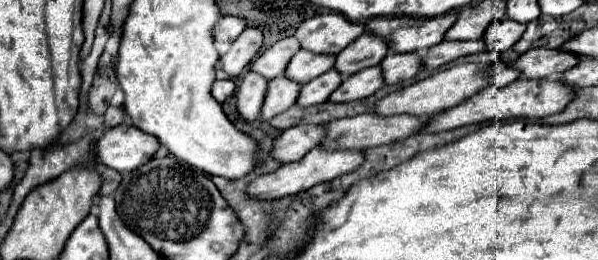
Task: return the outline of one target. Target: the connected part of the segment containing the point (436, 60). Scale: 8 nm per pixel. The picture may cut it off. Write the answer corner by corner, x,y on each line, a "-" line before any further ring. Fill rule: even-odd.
444,39
442,43
426,49
422,53
422,61
424,61
424,67
436,69
436,67
442,67
442,65
458,59
458,57
482,53
482,51
486,51
484,39
478,39
478,41
448,41
448,39

